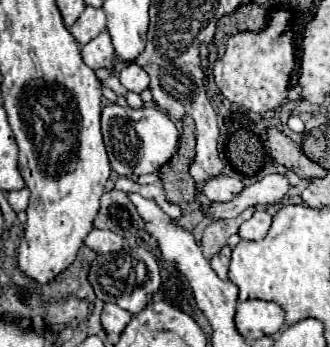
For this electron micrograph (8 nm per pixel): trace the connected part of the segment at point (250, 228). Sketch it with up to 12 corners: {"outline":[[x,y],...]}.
{"outline":[[266,210],[254,212],[240,226],[242,240],[262,240],[272,216]]}

